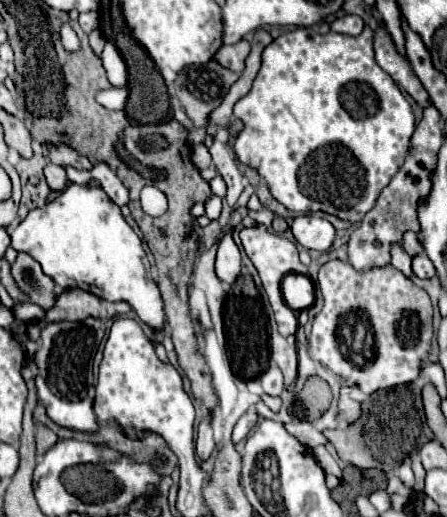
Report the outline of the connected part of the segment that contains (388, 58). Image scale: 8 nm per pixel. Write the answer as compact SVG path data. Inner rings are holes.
M379 25L377 33L375 33L375 57L377 57L379 67L383 71L387 71L393 77L393 81L405 93L409 93L415 99L415 103L419 107L425 109L425 103L431 101L429 93L423 89L421 81L413 73L413 69L407 63L407 59L395 51L395 47L393 47L393 43L391 43L391 39L389 39L389 35L387 35L387 31L385 31L383 25Z

